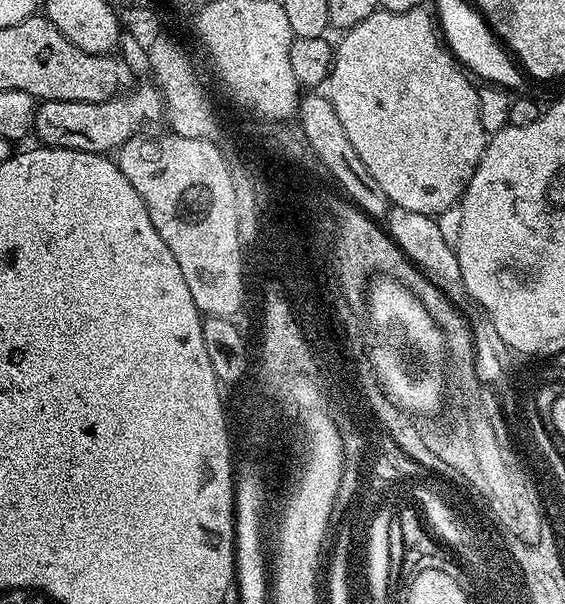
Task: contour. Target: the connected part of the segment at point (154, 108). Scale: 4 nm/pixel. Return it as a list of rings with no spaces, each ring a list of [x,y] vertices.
[[[144,82],[129,96],[117,94],[101,104],[45,100],[38,108],[38,132],[41,145],[50,148],[69,148],[79,152],[115,153],[131,136],[137,135],[147,120],[162,112],[162,97],[151,83]]]

